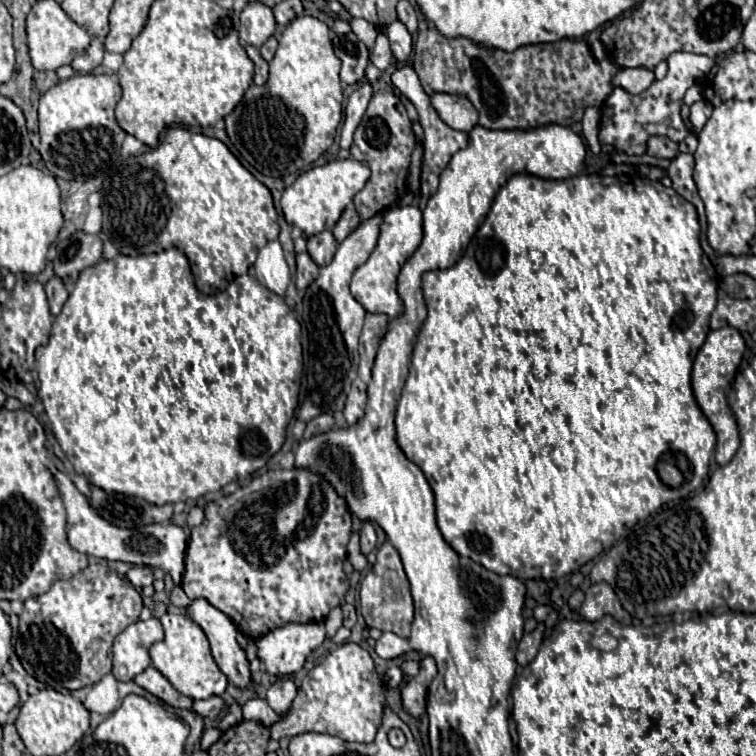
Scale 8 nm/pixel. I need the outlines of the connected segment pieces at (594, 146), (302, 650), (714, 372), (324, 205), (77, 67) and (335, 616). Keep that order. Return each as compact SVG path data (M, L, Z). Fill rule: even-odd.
M596 107L586 108L581 121L582 136L587 141L587 145L594 154L601 152L601 144L599 142L599 109L600 108Z
M288 624L276 628L256 640L256 654L272 676L286 676L298 672L306 656L318 648L314 636L308 636L308 624Z
M720 328L720 330L712 330L704 342L704 346L700 348L696 360L694 360L694 368L692 368L692 390L694 396L704 412L704 416L710 420L716 436L718 436L718 444L716 444L716 462L720 466L728 464L728 460L732 460L732 456L736 454L738 446L740 446L740 434L738 434L738 426L736 426L736 418L726 402L726 388L730 386L730 382L734 380L734 374L738 370L738 364L742 360L744 354L744 338L740 336L740 332L736 328Z
M348 158L348 160L334 160L324 166L310 168L308 172L302 172L294 184L290 184L280 200L284 218L288 224L298 226L304 234L314 236L322 230L332 230L332 226L338 222L342 210L352 202L354 194L360 192L370 178L368 166Z
M94 38L94 40L90 42L90 46L88 46L80 56L76 56L76 58L72 60L70 66L74 68L74 72L88 74L88 72L92 72L96 66L102 64L102 58L104 58L104 44L102 44L98 38Z
M336 606L336 608L328 614L328 618L326 618L326 632L328 632L328 636L334 636L334 632L336 632L340 626L342 626L342 612L340 612L340 608Z

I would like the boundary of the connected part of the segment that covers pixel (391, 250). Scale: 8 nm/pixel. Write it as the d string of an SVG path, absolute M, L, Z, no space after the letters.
M414 204L408 206L396 206L384 212L380 222L380 236L374 252L370 258L354 272L350 282L352 296L364 306L366 312L386 314L390 318L398 316L404 310L404 304L396 290L396 278L402 268L402 264L416 252L416 248L422 242L422 210Z

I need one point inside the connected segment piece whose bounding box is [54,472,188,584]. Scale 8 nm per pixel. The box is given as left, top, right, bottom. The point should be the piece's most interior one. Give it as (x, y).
(162, 546)

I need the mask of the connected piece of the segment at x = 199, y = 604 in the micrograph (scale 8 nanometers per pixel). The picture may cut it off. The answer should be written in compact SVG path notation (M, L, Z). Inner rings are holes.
M204 598L192 600L186 606L186 610L188 616L204 630L218 668L228 676L228 680L234 686L248 686L250 664L246 660L246 652L236 642L234 622L228 616L224 616L224 612L208 604L208 600Z

